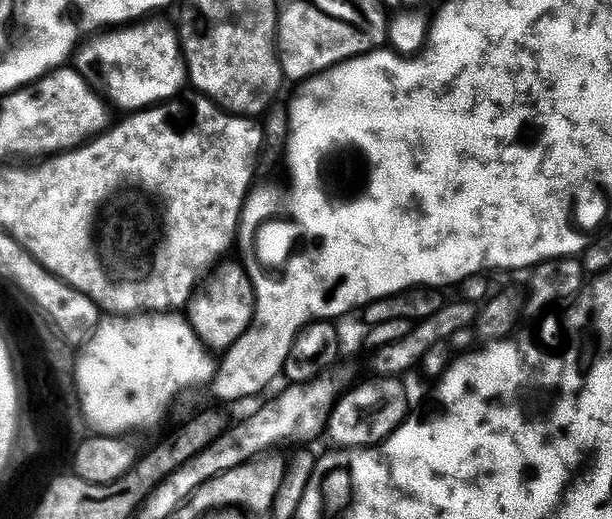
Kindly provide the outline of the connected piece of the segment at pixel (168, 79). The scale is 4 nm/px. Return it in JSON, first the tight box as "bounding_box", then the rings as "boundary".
{"bounding_box":[75,17,187,113],"boundary":[[[149,17],[144,21],[138,21],[132,25],[126,25],[124,27],[119,27],[116,29],[106,30],[104,33],[97,33],[92,36],[93,39],[90,43],[82,42],[80,46],[78,46],[75,52],[75,67],[76,70],[81,72],[81,76],[87,80],[94,88],[100,89],[103,92],[104,98],[108,100],[110,104],[114,103],[115,106],[118,107],[119,110],[125,111],[121,113],[136,113],[139,111],[144,111],[148,108],[157,106],[158,103],[163,103],[171,99],[178,98],[181,86],[186,86],[187,83],[187,68],[185,65],[185,60],[181,53],[181,40],[179,38],[179,31],[176,26],[173,27],[169,23],[164,23],[161,20],[161,17]]]}

